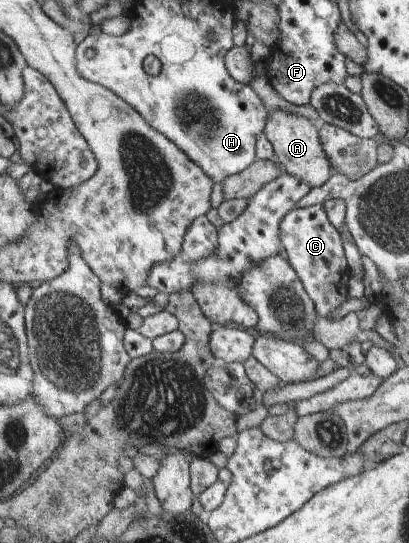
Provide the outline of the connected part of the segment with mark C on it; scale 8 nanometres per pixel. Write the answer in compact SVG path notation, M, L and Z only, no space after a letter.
M322 203L291 211L283 219L281 229L282 246L288 254L288 260L294 265L307 292L315 301L318 314L331 319L333 312L350 297L349 264L339 230L331 224Z

